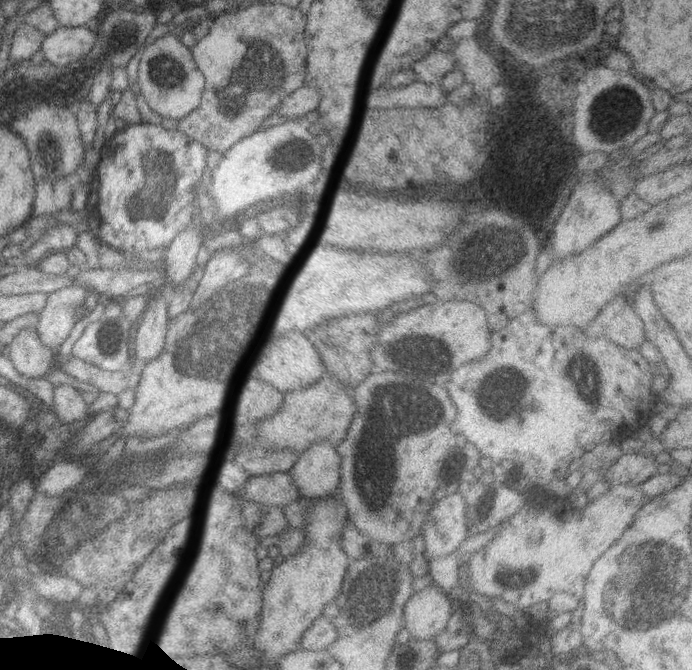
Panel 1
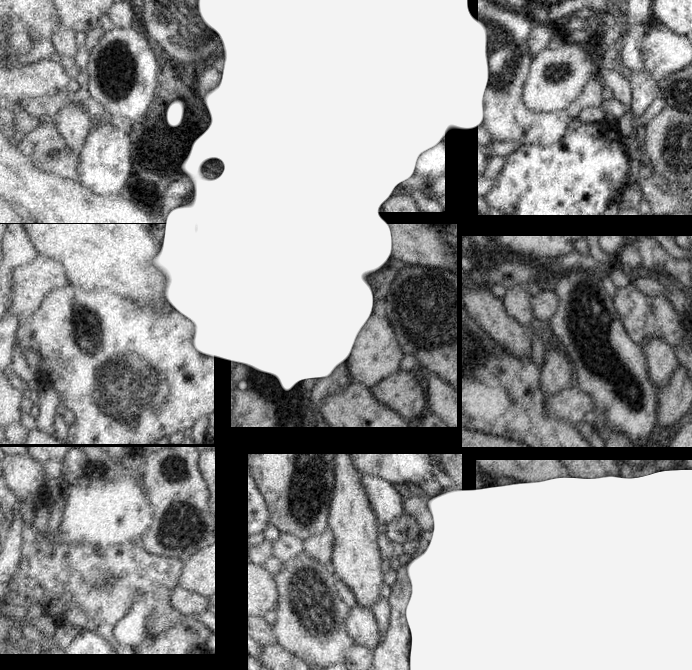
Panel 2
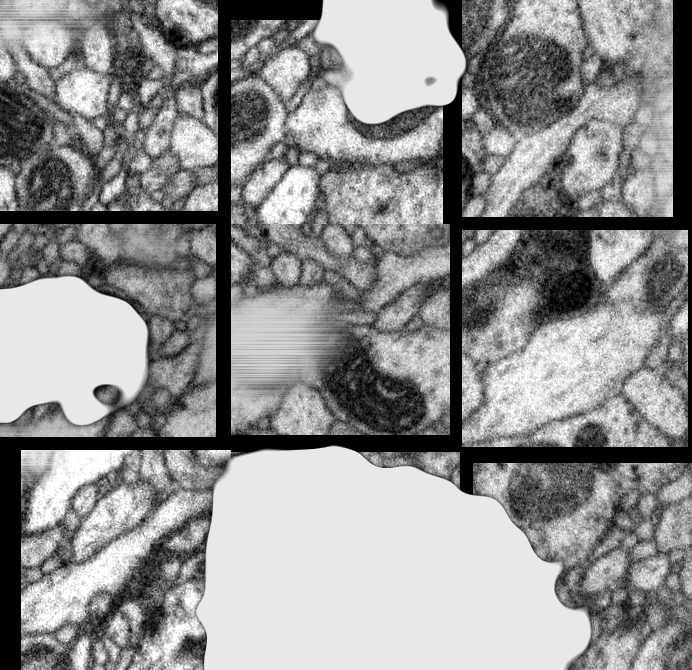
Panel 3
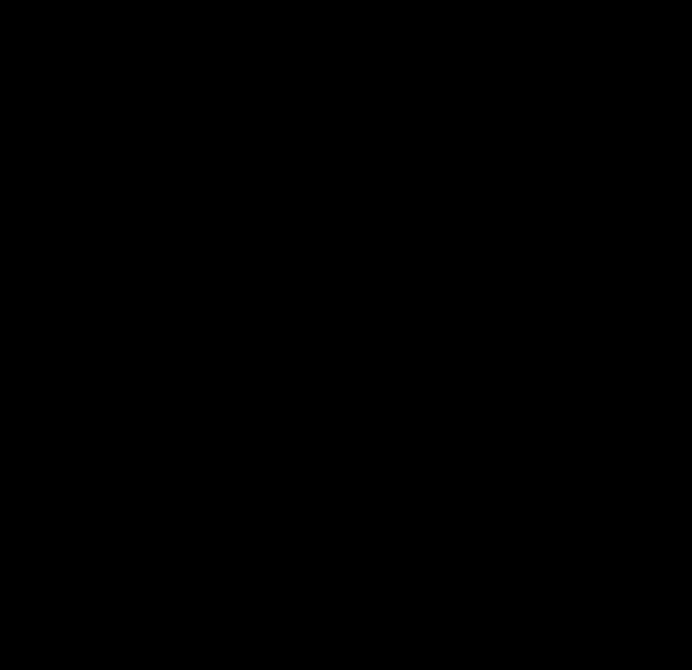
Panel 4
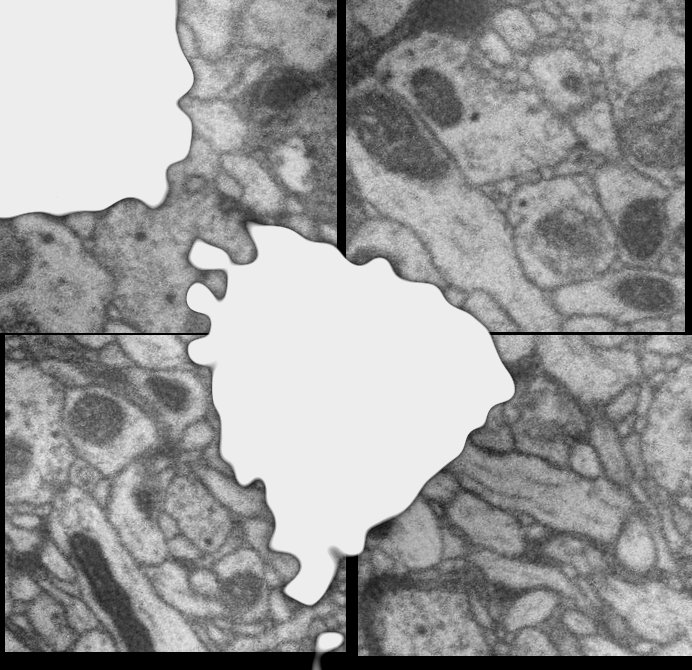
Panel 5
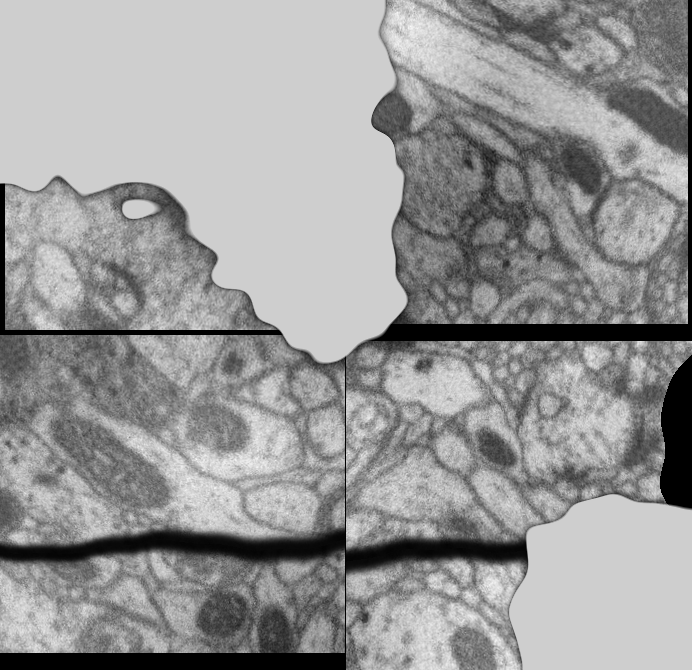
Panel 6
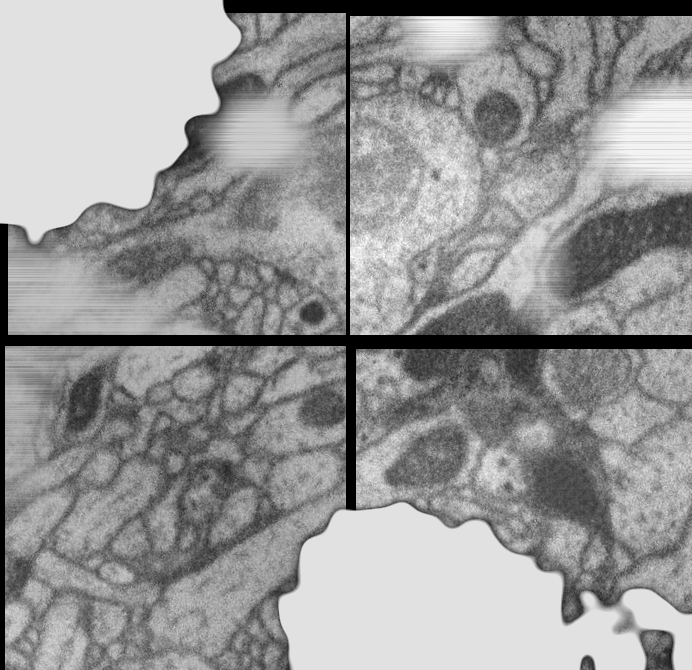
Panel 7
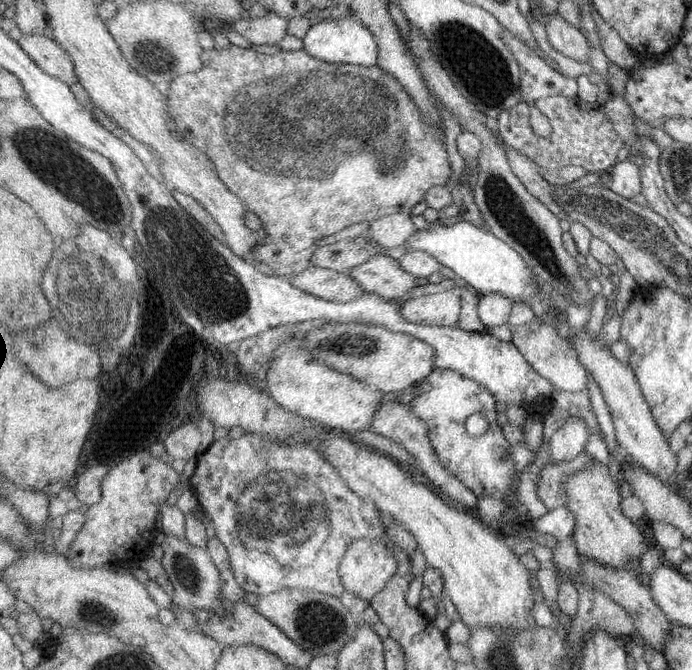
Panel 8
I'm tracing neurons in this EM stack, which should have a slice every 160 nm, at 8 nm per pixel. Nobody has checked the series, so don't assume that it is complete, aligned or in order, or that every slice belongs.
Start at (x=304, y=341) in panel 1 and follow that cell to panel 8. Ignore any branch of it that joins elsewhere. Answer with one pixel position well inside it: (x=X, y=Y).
(x=437, y=310)

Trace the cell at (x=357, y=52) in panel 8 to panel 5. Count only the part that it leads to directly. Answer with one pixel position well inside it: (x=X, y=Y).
(x=149, y=343)

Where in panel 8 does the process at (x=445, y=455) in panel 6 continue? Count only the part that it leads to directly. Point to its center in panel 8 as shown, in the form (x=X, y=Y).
(x=569, y=442)

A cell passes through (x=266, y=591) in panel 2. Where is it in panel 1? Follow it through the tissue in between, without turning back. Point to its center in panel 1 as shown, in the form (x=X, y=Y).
(x=428, y=613)

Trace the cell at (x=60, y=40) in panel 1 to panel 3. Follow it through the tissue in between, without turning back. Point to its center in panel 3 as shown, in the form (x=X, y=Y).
(x=83, y=92)

